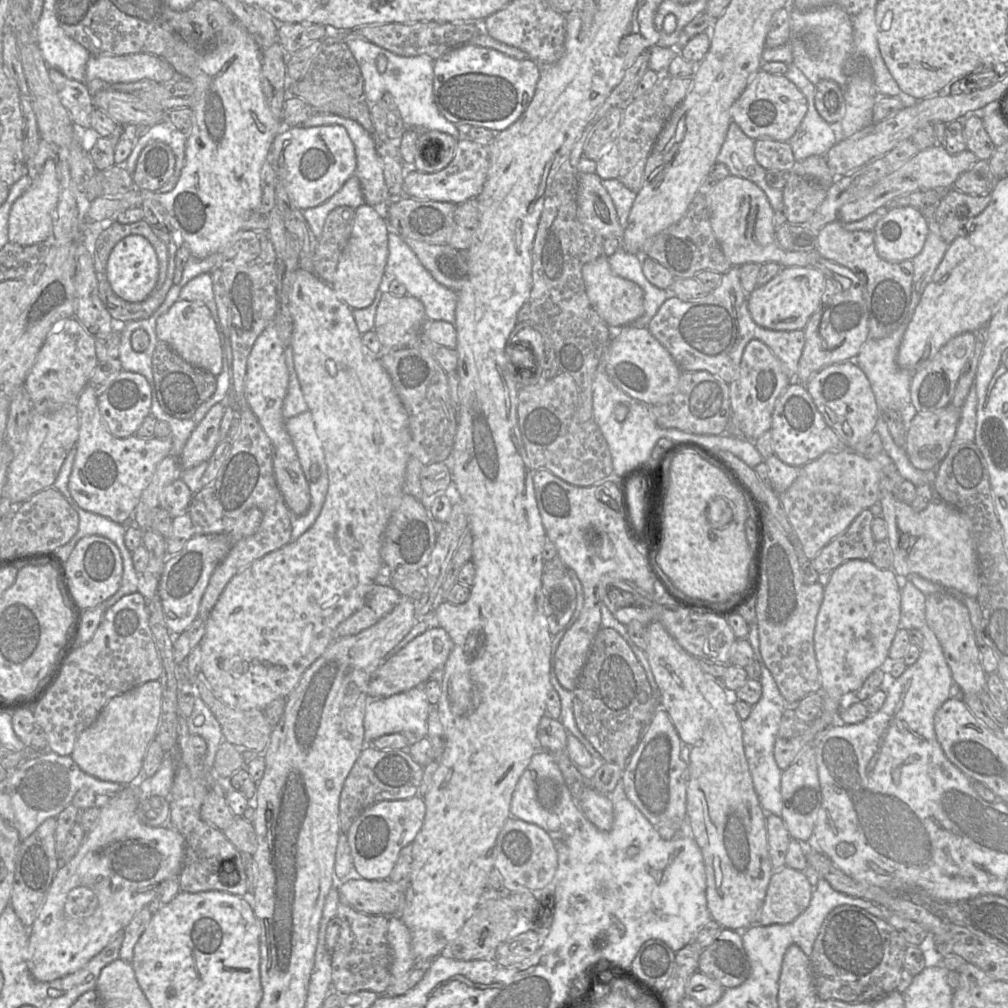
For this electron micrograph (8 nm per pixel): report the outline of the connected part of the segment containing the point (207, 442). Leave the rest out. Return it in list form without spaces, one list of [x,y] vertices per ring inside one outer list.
[[[215,404],[197,425],[178,458],[180,468],[190,469],[208,462],[221,441],[220,424],[225,410],[224,404]]]

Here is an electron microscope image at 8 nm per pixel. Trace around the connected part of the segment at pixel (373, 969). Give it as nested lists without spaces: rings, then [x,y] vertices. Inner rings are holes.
[[[340,903],[336,917],[340,920],[340,933],[332,952],[331,991],[341,995],[360,991],[384,995],[392,981],[391,953],[387,940],[389,916],[368,915]]]

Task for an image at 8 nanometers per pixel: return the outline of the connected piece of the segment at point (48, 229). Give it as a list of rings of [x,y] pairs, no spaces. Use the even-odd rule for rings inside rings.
[[[48,159],[40,176],[32,182],[28,190],[13,204],[8,222],[9,241],[19,245],[51,242],[55,238],[53,220],[59,200],[60,183],[57,174],[57,160]]]

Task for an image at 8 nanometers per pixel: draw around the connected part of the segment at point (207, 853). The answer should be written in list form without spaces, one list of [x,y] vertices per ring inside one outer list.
[[[177,765],[169,794],[170,819],[186,841],[185,856],[179,874],[180,891],[199,893],[221,891],[242,897],[248,892],[248,881],[240,851],[224,835],[200,816],[208,787],[192,776],[186,765]]]

